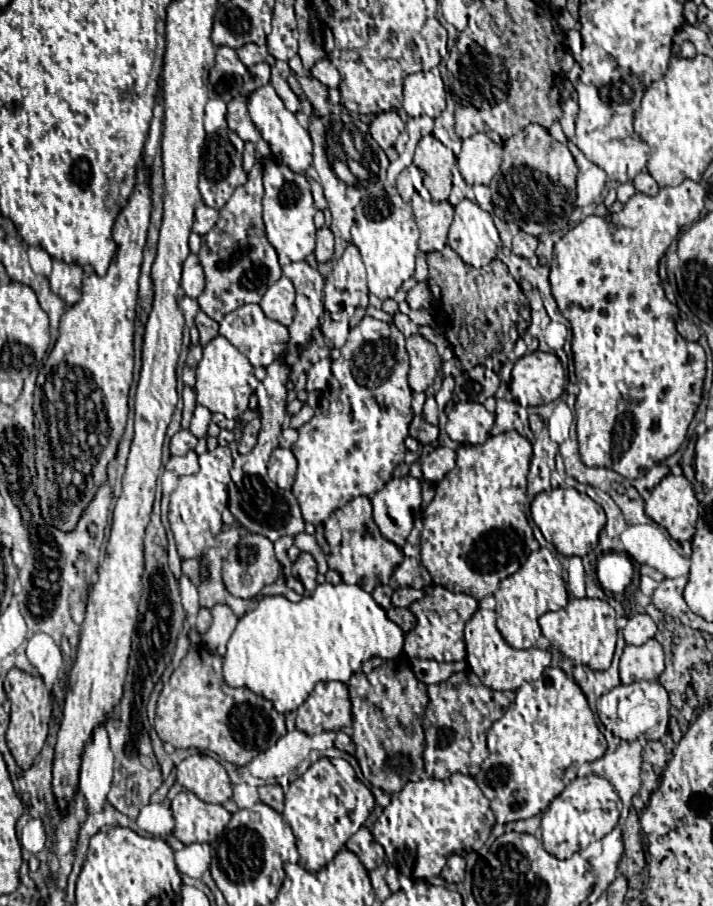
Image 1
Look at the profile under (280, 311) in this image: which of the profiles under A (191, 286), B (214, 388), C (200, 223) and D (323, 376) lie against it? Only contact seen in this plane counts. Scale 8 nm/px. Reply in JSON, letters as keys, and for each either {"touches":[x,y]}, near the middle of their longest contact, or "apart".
{"A":"apart","B":"apart","C":"apart","D":"apart"}

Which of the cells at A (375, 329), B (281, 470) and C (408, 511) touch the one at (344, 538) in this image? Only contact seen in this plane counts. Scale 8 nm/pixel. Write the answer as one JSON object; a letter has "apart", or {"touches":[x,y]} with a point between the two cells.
{"A":{"touches":[344,505]},"B":"apart","C":{"touches":[379,530]}}

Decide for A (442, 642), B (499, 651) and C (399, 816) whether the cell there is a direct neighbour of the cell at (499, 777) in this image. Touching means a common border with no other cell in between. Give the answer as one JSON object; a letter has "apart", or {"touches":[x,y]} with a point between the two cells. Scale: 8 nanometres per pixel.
{"A":"apart","B":{"touches":[534,679]},"C":{"touches":[485,797]}}

